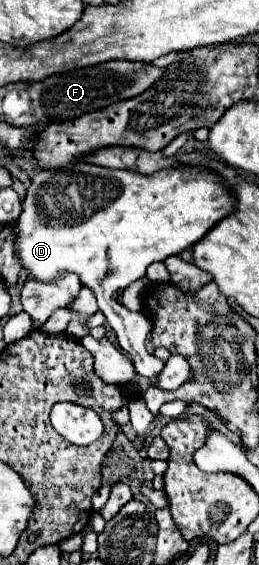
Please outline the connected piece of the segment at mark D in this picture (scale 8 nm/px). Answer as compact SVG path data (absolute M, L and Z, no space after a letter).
M78 162L70 168L40 170L32 178L28 196L22 202L22 214L16 220L16 256L20 258L20 264L38 280L56 280L70 272L78 274L82 284L94 292L100 312L106 316L118 338L118 346L128 352L136 372L154 384L164 368L164 362L154 354L148 354L144 346L144 340L152 330L152 322L146 322L144 314L130 312L120 306L116 300L112 300L112 294L144 278L146 268L152 262L164 262L168 256L176 256L200 242L220 220L230 216L234 210L236 196L230 186L212 168L204 166L180 164L176 168L154 172L152 176L100 168L88 162Z

